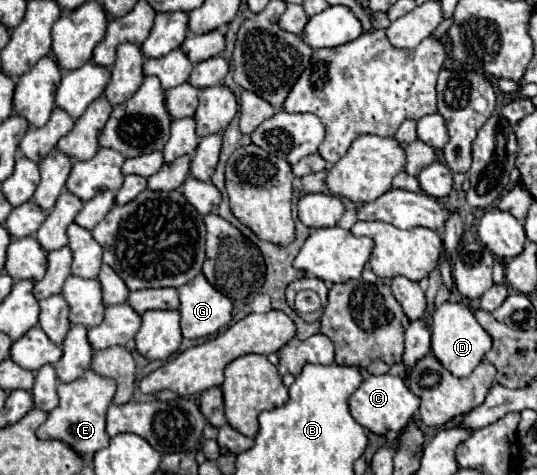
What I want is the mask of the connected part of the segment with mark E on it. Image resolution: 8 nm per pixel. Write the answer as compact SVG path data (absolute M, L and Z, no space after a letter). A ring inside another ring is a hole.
M88 369L82 377L70 383L58 383L60 403L56 409L50 411L44 425L38 427L36 435L40 439L60 439L68 443L74 451L82 453L84 457L94 457L98 449L104 449L110 441L106 433L106 409L112 403L116 393L116 381L110 377L100 377L92 369Z

